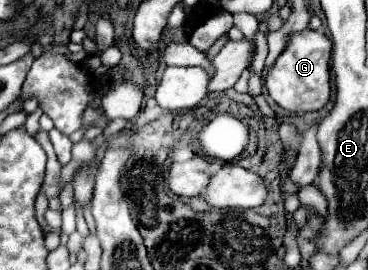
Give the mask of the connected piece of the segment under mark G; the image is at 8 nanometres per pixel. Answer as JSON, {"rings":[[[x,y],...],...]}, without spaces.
{"rings":[[[305,29],[303,33],[295,35],[295,39],[291,39],[287,43],[287,49],[279,55],[279,59],[275,61],[275,65],[267,73],[265,87],[267,87],[267,91],[271,95],[271,99],[277,105],[281,105],[283,109],[287,109],[289,113],[307,113],[307,111],[319,111],[319,109],[323,109],[329,103],[329,99],[331,99],[331,71],[329,71],[329,61],[331,61],[331,41],[321,31]]]}

